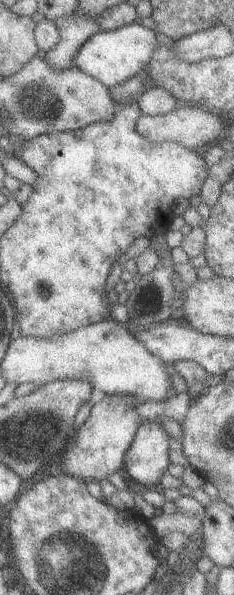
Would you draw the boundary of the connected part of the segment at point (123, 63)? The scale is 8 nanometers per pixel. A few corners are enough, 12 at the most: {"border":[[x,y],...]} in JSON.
{"border":[[134,21],[100,30],[74,66],[109,88],[141,72],[160,40]]}

